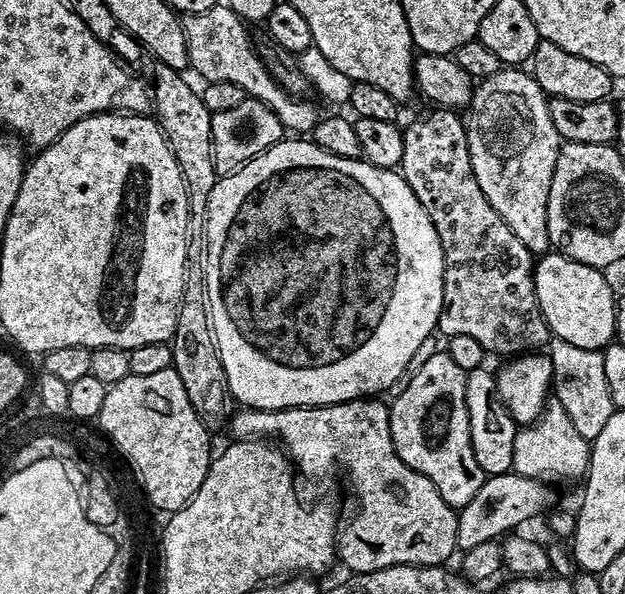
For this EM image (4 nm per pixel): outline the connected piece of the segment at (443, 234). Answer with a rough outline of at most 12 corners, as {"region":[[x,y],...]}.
{"region":[[463,115],[403,129],[444,252],[439,335],[487,355],[552,335],[535,259],[476,180]]}

